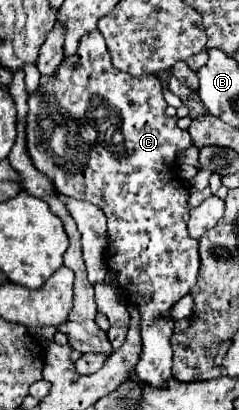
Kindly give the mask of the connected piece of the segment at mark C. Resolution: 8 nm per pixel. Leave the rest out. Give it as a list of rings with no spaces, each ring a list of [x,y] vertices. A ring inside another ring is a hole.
[[[92,30],[80,40],[78,52],[64,58],[56,74],[40,80],[38,92],[28,98],[26,116],[26,140],[28,154],[34,166],[44,172],[58,188],[58,192],[88,200],[98,206],[108,220],[108,250],[104,254],[108,270],[116,276],[122,292],[140,310],[140,334],[142,334],[142,358],[136,366],[136,376],[152,386],[164,386],[172,376],[172,344],[174,318],[162,316],[172,310],[172,306],[198,282],[200,258],[198,240],[188,236],[188,184],[176,174],[178,172],[178,152],[192,146],[190,132],[176,126],[178,118],[166,116],[166,100],[162,84],[156,76],[146,74],[134,78],[112,66],[110,54],[106,52],[104,36],[100,30]],[[92,100],[100,104],[92,108]]]

